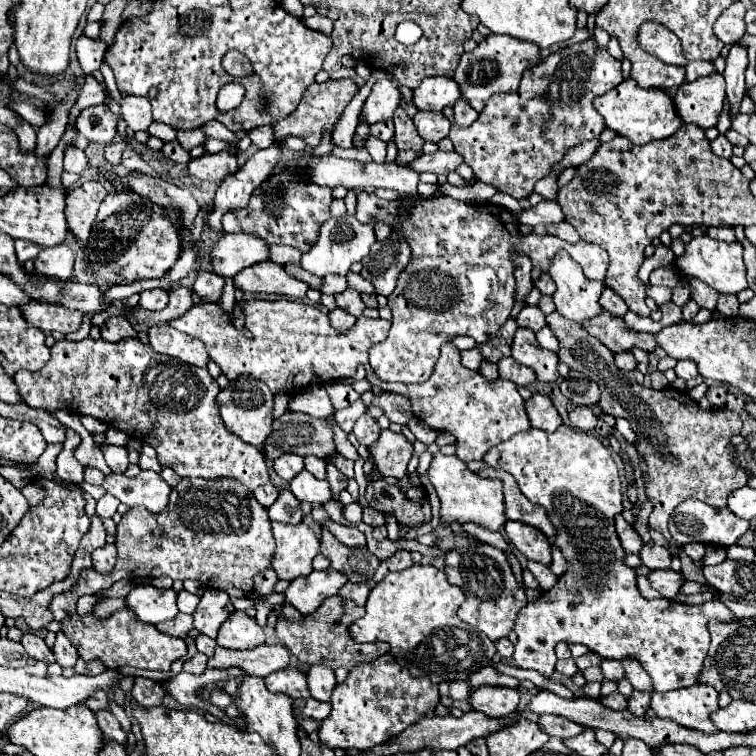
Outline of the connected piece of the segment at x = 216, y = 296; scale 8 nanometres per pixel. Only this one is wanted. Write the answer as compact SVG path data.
M198 272L196 282L194 282L194 286L192 286L192 292L194 292L200 300L220 304L222 288L224 288L224 280L222 280L222 278L218 278L216 274L210 274L210 272Z

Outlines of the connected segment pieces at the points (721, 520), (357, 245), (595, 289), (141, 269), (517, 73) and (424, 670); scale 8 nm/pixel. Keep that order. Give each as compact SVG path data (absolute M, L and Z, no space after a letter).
M684 500L670 516L670 534L678 546L684 546L690 542L702 542L702 544L718 544L726 548L726 546L732 546L748 530L748 526L750 522L738 518L728 508L712 508L700 500Z
M346 214L344 218L330 218L328 222L322 224L318 242L312 246L312 250L308 254L302 254L300 266L314 276L326 276L326 274L346 276L354 262L360 262L366 254L370 254L370 248L374 242L376 242L374 222L360 224L356 216L350 216L350 214Z
M558 250L554 254L548 274L556 282L556 292L552 298L558 314L574 322L582 322L598 314L598 300L604 290L604 282L588 280L566 250Z
M132 190L108 194L86 244L90 250L86 270L96 282L106 284L132 284L148 278L162 278L182 254L182 228L182 218L174 208L168 208L166 218L162 206Z
M492 34L486 40L482 40L472 52L464 52L458 68L454 72L454 80L458 86L462 86L462 96L466 100L478 98L488 100L492 94L504 94L504 92L516 92L518 82L526 68L532 68L542 62L540 46L534 46L534 42L522 42L510 36L498 36Z
M414 564L408 570L402 572L390 572L386 574L368 594L366 600L366 614L356 620L350 626L350 636L360 642L386 642L390 646L390 654L408 668L412 676L426 676L430 682L440 684L440 682L454 682L454 680L466 680L470 674L476 670L484 668L490 664L496 648L494 644L486 638L486 634L478 634L472 626L462 622L456 616L458 606L464 602L464 592L460 586L452 586L446 580L446 574L434 566L422 566Z

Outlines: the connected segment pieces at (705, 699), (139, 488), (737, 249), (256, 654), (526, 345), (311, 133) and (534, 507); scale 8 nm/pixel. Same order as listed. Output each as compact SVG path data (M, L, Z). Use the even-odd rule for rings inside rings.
M694 684L674 692L654 692L650 708L660 718L670 718L692 730L716 734L718 728L712 724L710 714L718 710L718 692L706 684Z
M140 472L136 478L126 478L124 474L105 477L103 487L116 496L126 506L144 506L150 512L162 512L166 508L170 486L162 480L158 472Z
M708 236L694 238L686 244L686 250L682 256L674 260L674 266L682 278L698 278L710 288L724 292L724 294L738 294L740 290L746 290L746 266L742 260L742 246L740 242L720 242L712 240Z
M262 644L252 650L230 650L230 648L218 646L216 654L208 660L207 667L218 668L218 670L240 668L250 676L264 678L266 674L286 668L288 660L290 660L290 654L280 644L276 646Z
M516 330L512 344L512 358L522 366L536 372L536 380L554 382L558 380L558 356L556 352L542 350L532 330Z
M340 78L336 82L328 80L326 84L312 84L310 88L306 88L306 92L304 92L298 108L294 110L294 114L290 114L288 118L274 124L276 140L282 140L286 136L298 136L298 138L306 140L308 146L312 146L312 148L318 146L322 142L324 130L334 128L334 124L340 120L344 108L348 106L348 102L354 98L356 92L358 92L358 86L352 78Z
M486 468L480 474L482 474L482 478L500 478L504 482L504 502L506 502L508 520L516 520L516 522L534 526L542 534L546 534L548 540L552 540L556 536L556 528L552 526L546 510L542 506L538 506L538 504L532 504L518 490L518 484L514 482L514 476L510 476L504 470L494 470L494 468Z

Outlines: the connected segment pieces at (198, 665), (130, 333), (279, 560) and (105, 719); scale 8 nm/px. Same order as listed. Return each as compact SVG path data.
M196 652L194 656L186 658L184 660L184 672L190 672L190 674L202 674L206 670L206 654L200 654Z
M110 316L100 326L100 336L106 342L120 342L124 338L136 338L136 330L124 316Z
M272 524L276 538L276 552L272 556L270 568L276 572L278 580L296 580L308 576L312 568L312 558L318 554L320 540L314 530L306 524L282 526Z
M98 710L98 712L94 712L94 716L96 716L96 720L98 720L98 728L100 728L108 738L114 738L116 742L124 744L126 732L120 728L118 720L116 720L108 710Z

